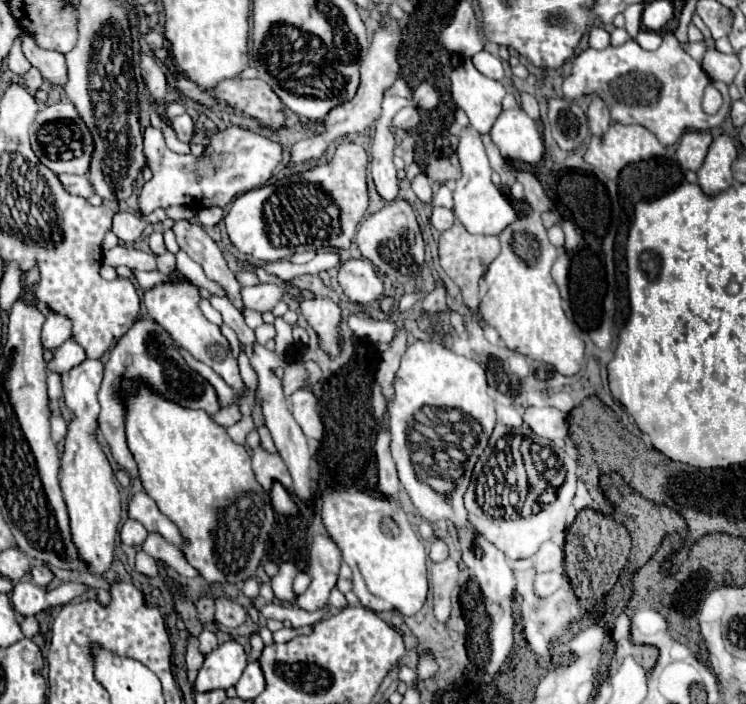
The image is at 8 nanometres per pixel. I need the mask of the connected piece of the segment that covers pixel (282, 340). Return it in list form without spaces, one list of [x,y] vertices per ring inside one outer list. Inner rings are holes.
[[[276,318],[274,326],[276,326],[276,348],[274,350],[278,354],[284,354],[286,348],[292,344],[292,328],[282,318]]]

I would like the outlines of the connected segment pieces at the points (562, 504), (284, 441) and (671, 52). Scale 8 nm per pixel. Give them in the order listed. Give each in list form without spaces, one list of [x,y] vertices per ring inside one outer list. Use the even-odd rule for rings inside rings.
[[[568,460],[568,464],[564,464],[564,468],[568,468],[566,480],[564,484],[558,488],[564,494],[558,494],[556,500],[552,504],[548,504],[546,508],[542,508],[536,514],[530,514],[528,518],[516,518],[516,520],[504,520],[504,518],[492,518],[490,514],[484,512],[481,506],[476,502],[475,488],[477,485],[477,478],[483,472],[485,466],[484,461],[477,461],[473,470],[473,475],[466,494],[464,494],[464,506],[468,510],[468,522],[474,526],[474,530],[484,536],[488,542],[492,542],[498,550],[502,550],[510,560],[520,560],[520,558],[530,558],[538,546],[542,542],[546,542],[546,538],[552,538],[558,532],[566,532],[576,516],[576,508],[572,506],[572,498],[576,492],[576,474],[574,474],[574,462]]]
[[[252,344],[252,346],[246,346],[244,348],[246,356],[250,358],[250,366],[254,368],[256,376],[258,376],[258,392],[256,392],[256,400],[262,408],[262,414],[264,414],[264,422],[274,438],[274,444],[278,448],[278,452],[282,454],[282,460],[286,462],[290,474],[292,474],[292,480],[294,480],[294,496],[298,500],[308,500],[314,492],[314,470],[316,470],[316,462],[310,454],[310,446],[308,446],[308,440],[306,436],[302,434],[302,428],[294,422],[290,410],[288,410],[288,402],[284,398],[284,392],[282,392],[282,382],[280,378],[274,374],[274,368],[278,366],[284,366],[284,358],[278,356],[276,352],[270,352],[266,350],[264,346],[260,344]]]
[[[672,32],[664,34],[662,46],[652,52],[644,50],[636,40],[604,50],[584,50],[576,56],[572,74],[562,84],[562,92],[570,100],[596,92],[606,102],[614,122],[640,124],[648,128],[664,146],[678,142],[686,130],[718,128],[730,112],[728,86],[720,80],[714,82],[688,52],[678,48],[678,40]],[[708,84],[716,84],[724,98],[722,108],[712,116],[702,110],[702,96]]]

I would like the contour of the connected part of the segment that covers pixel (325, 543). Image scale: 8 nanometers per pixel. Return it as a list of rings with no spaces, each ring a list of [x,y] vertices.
[[[314,534],[312,542],[310,542],[310,576],[312,576],[312,582],[310,582],[308,590],[296,598],[294,606],[308,610],[308,612],[314,612],[314,610],[326,606],[328,594],[336,584],[338,570],[340,570],[340,548],[336,546],[336,542],[328,534]]]

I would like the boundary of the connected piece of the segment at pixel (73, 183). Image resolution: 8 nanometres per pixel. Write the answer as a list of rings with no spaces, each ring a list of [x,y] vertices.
[[[60,174],[58,180],[62,182],[64,190],[82,198],[88,198],[94,194],[94,190],[90,190],[90,182],[86,176],[72,176],[72,174]]]

